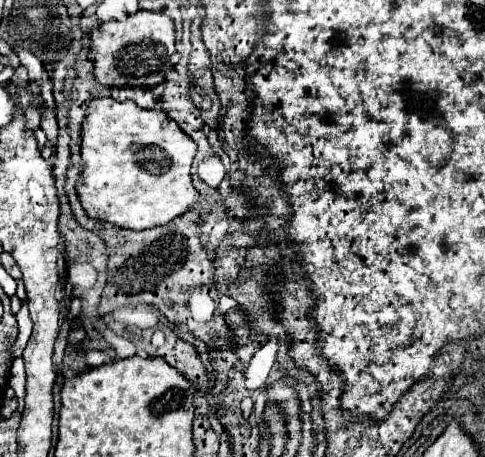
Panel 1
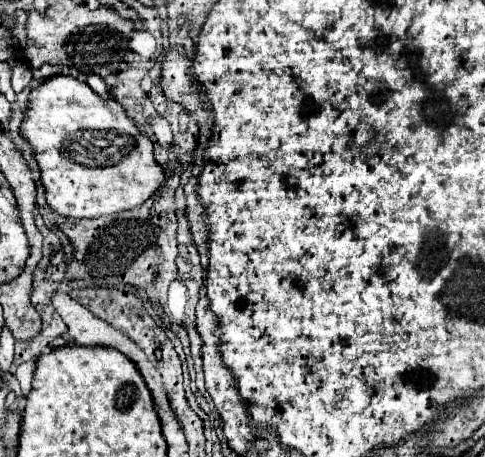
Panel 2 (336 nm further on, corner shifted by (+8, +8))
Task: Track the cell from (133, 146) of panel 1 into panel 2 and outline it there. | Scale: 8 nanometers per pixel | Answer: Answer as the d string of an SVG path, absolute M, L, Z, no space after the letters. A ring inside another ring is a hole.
M56 74L30 92L20 134L30 144L38 162L40 182L46 190L48 206L66 218L98 218L138 208L158 190L164 180L162 166L158 166L154 160L154 144L124 114L122 106L112 98L100 98L86 82L72 76Z

